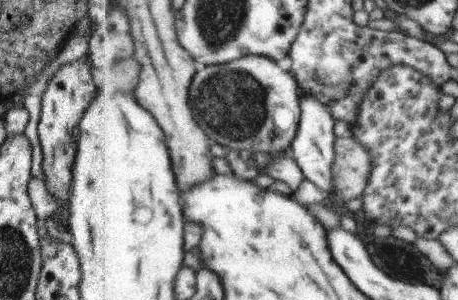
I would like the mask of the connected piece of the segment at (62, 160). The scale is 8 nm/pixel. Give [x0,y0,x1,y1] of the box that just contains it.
[37,55,99,241]

